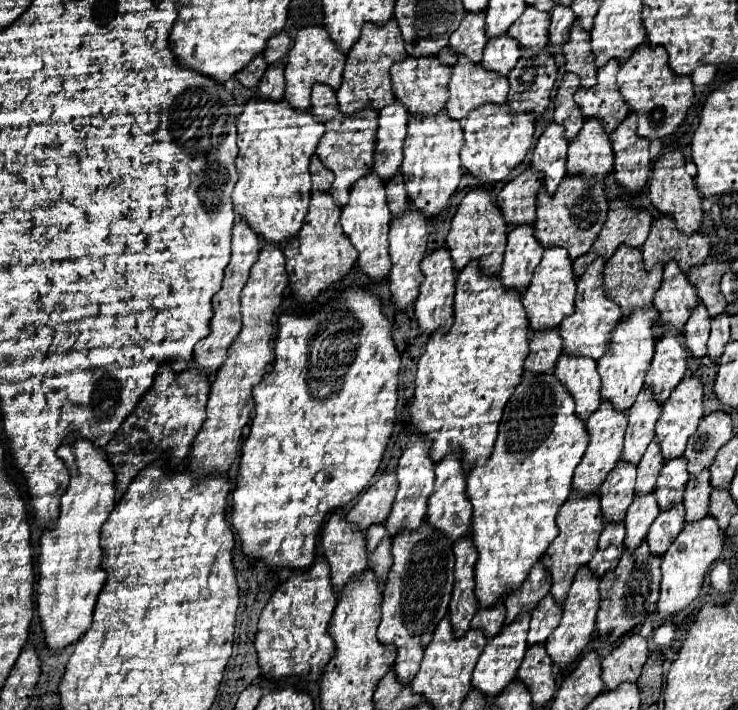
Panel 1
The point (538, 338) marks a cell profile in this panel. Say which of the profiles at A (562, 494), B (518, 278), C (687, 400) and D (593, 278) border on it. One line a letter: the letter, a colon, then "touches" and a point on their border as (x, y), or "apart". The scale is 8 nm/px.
A: touches (538, 372)
B: apart
C: apart
D: touches (561, 338)

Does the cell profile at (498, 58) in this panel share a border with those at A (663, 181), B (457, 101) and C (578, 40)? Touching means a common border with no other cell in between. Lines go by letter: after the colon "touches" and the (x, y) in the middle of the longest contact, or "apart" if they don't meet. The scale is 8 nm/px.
A: apart
B: touches (493, 70)
C: apart

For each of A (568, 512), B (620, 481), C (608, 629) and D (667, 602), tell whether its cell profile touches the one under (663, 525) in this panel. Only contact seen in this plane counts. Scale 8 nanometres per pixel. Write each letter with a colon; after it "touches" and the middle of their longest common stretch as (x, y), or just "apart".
A: apart
B: apart
C: touches (650, 550)
D: touches (674, 538)

